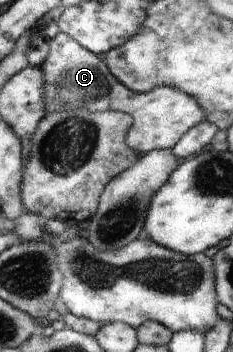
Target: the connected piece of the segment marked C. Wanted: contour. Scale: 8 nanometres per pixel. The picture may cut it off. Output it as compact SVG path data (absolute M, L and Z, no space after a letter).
M60 32L58 36L50 39L49 43L49 54L40 65L42 74L44 74L44 98L42 100L44 100L45 111L58 112L62 108L74 106L88 112L120 111L129 114L133 118L133 123L130 130L126 132L126 144L140 156L151 150L173 149L188 130L205 120L204 112L198 106L198 102L183 90L172 88L172 86L158 86L158 88L145 93L131 91L110 74L104 57L90 52L85 46L78 44L74 37Z

